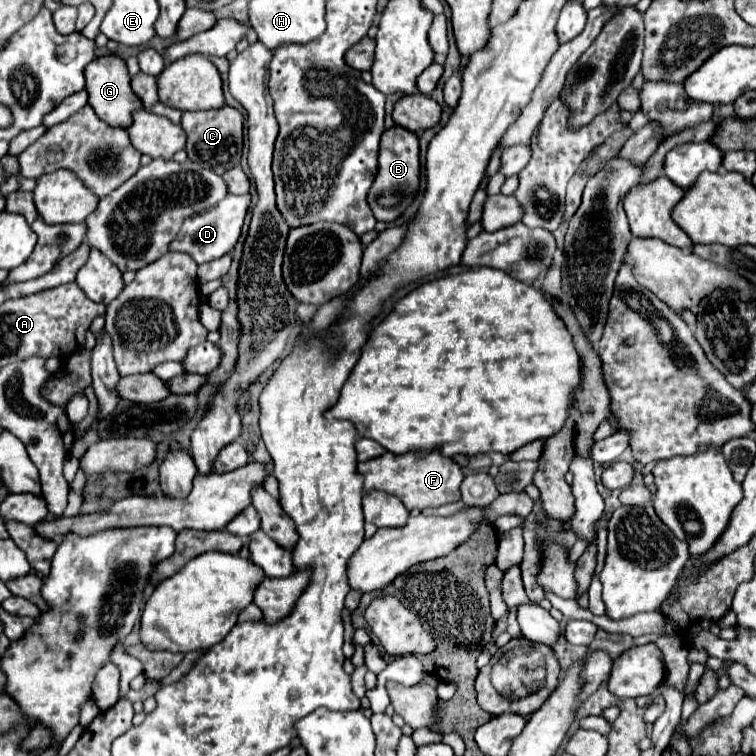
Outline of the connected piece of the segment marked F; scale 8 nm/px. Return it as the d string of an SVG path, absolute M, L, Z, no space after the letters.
M438 452L428 454L426 458L418 458L416 454L382 454L372 458L370 462L358 464L358 474L364 478L364 494L372 490L382 490L386 494L398 496L406 510L424 510L424 508L438 508L450 502L460 500L460 482L464 478L462 468Z

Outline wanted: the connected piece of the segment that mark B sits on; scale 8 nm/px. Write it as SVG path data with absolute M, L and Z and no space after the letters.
M392 126L384 130L378 154L378 172L368 192L368 206L378 222L396 220L414 200L420 184L420 158L418 158L418 136L402 126Z

